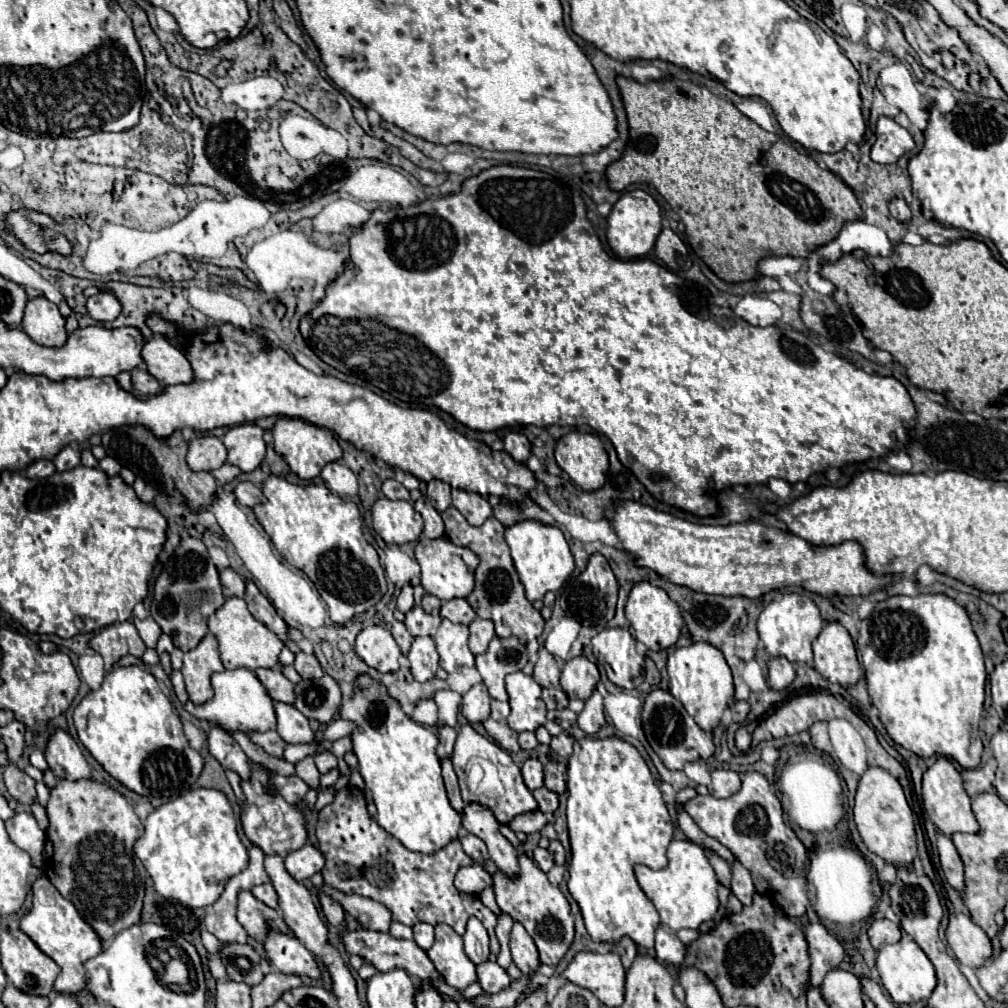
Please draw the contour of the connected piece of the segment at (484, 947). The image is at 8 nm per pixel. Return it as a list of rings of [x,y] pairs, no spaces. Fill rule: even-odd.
[[[470,918],[464,934],[464,950],[474,964],[482,964],[488,960],[488,932],[478,918]]]

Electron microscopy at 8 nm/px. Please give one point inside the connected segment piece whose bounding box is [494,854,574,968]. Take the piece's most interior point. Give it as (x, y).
(541, 908)

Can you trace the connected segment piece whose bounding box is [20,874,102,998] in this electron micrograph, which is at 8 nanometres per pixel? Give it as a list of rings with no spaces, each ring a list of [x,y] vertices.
[[[44,874],[36,878],[32,892],[34,892],[32,910],[20,918],[20,930],[26,932],[36,942],[36,946],[60,966],[60,974],[54,982],[56,992],[74,992],[84,998],[90,998],[84,988],[86,982],[82,964],[102,952],[102,942],[98,934],[80,918],[74,904],[70,900],[64,900],[64,896],[60,896],[60,892],[52,888],[52,882]]]

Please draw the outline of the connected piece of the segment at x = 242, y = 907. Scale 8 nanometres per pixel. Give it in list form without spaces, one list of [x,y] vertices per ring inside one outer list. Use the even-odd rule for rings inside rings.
[[[242,890],[238,894],[238,920],[246,928],[246,932],[258,942],[264,940],[270,922],[276,922],[276,926],[282,932],[290,932],[284,920],[278,916],[278,912],[268,908],[266,904],[260,904],[260,900],[256,900],[256,896],[252,896],[250,890]]]

